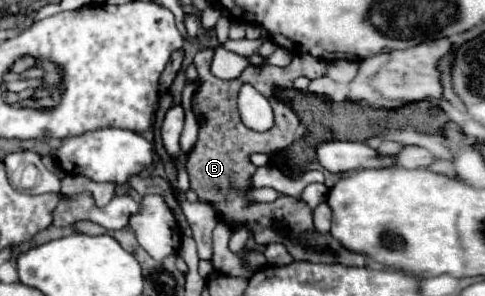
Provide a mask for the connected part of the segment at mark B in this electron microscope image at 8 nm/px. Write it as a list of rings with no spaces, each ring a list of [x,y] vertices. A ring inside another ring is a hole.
[[[214,48],[198,50],[198,54],[194,56],[194,64],[198,68],[198,76],[202,80],[202,86],[192,96],[192,110],[194,110],[196,118],[204,116],[206,122],[200,124],[198,142],[190,150],[188,162],[186,162],[192,190],[198,194],[200,200],[212,202],[218,208],[220,216],[226,222],[230,222],[234,228],[248,226],[254,232],[256,242],[260,242],[260,244],[266,244],[266,228],[276,228],[276,242],[284,242],[296,260],[370,268],[374,262],[368,256],[350,252],[344,246],[340,246],[332,238],[332,234],[318,234],[314,230],[312,210],[306,206],[306,202],[302,202],[302,200],[296,202],[290,196],[282,196],[272,204],[246,202],[246,192],[250,190],[252,172],[256,170],[250,164],[248,154],[252,154],[252,152],[262,152],[262,154],[268,152],[270,154],[274,150],[280,150],[282,144],[292,144],[296,138],[300,138],[304,134],[304,126],[288,104],[282,104],[276,98],[270,98],[272,108],[274,108],[274,116],[276,116],[274,126],[266,132],[254,132],[254,130],[246,128],[240,122],[240,114],[236,108],[238,90],[244,84],[244,80],[242,78],[234,78],[234,80],[214,78],[214,74],[210,72],[212,56],[214,56]],[[284,230],[286,230],[286,236],[284,236]]]

